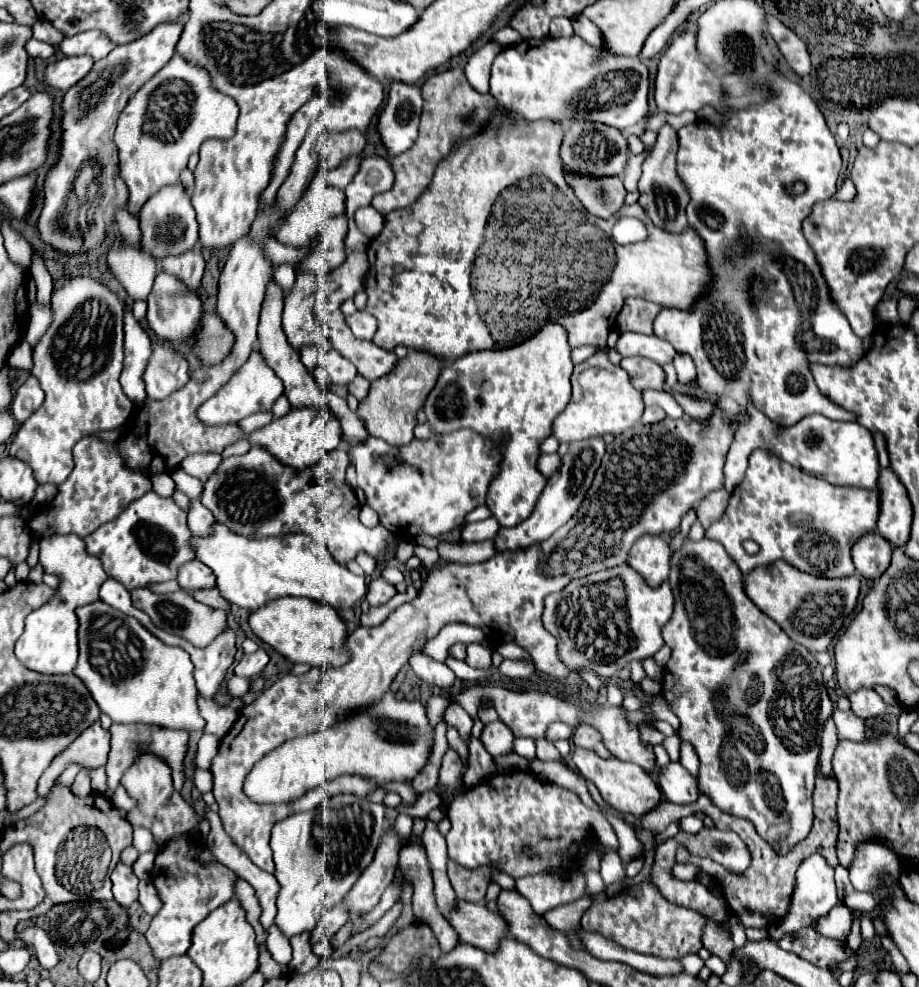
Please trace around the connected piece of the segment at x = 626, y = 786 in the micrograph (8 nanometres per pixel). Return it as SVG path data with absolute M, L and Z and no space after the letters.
M575 748L573 762L583 778L595 782L603 800L611 808L617 808L623 814L631 814L639 820L643 814L651 812L661 802L661 790L659 790L657 782L645 770L641 770L637 764L627 764L627 762L619 762L619 760L611 760L611 758L603 760L595 752L589 752L583 748Z

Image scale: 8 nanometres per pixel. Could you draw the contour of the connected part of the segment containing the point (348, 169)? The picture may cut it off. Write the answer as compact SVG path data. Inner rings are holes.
M355 156L355 158L347 160L341 168L329 170L329 172L327 172L327 182L329 182L331 186L343 190L343 188L353 180L353 176L355 176L355 172L357 172L357 168L359 168L359 162L361 162L361 158Z

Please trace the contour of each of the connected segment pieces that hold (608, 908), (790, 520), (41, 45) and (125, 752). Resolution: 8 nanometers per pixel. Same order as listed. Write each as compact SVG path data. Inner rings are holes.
M651 882L631 884L623 892L607 898L603 904L593 904L581 918L583 930L597 932L607 940L621 944L633 952L651 954L667 960L681 960L689 952L699 952L703 948L701 938L707 926L707 918L689 908L671 904L659 888Z
M755 450L745 480L731 494L723 518L711 524L705 536L723 544L743 574L781 558L813 576L845 578L857 572L851 560L851 546L863 532L877 530L877 512L879 490L839 488L781 462L767 450ZM745 540L757 542L759 552L747 554L743 548Z
M29 38L27 40L27 52L29 52L29 56L33 56L33 58L49 58L49 56L53 56L53 46L49 46L49 44L45 44L45 42L39 42L39 40L35 40L35 38Z
M113 724L109 732L111 732L111 750L109 750L109 758L107 758L107 786L109 786L107 796L111 796L111 792L119 784L125 770L131 764L135 764L135 760L143 754L153 754L153 756L161 758L171 768L175 790L181 790L181 786L185 782L185 764L183 764L183 760L185 760L185 754L187 754L187 740L189 740L187 732L147 728L145 724Z

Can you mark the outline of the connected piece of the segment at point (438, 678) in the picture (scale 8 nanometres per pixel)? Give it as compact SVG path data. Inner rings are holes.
M415 654L409 660L413 672L429 686L437 686L437 688L451 688L455 682L455 674L453 670L449 670L443 662L435 662L429 660L429 656L423 654Z

